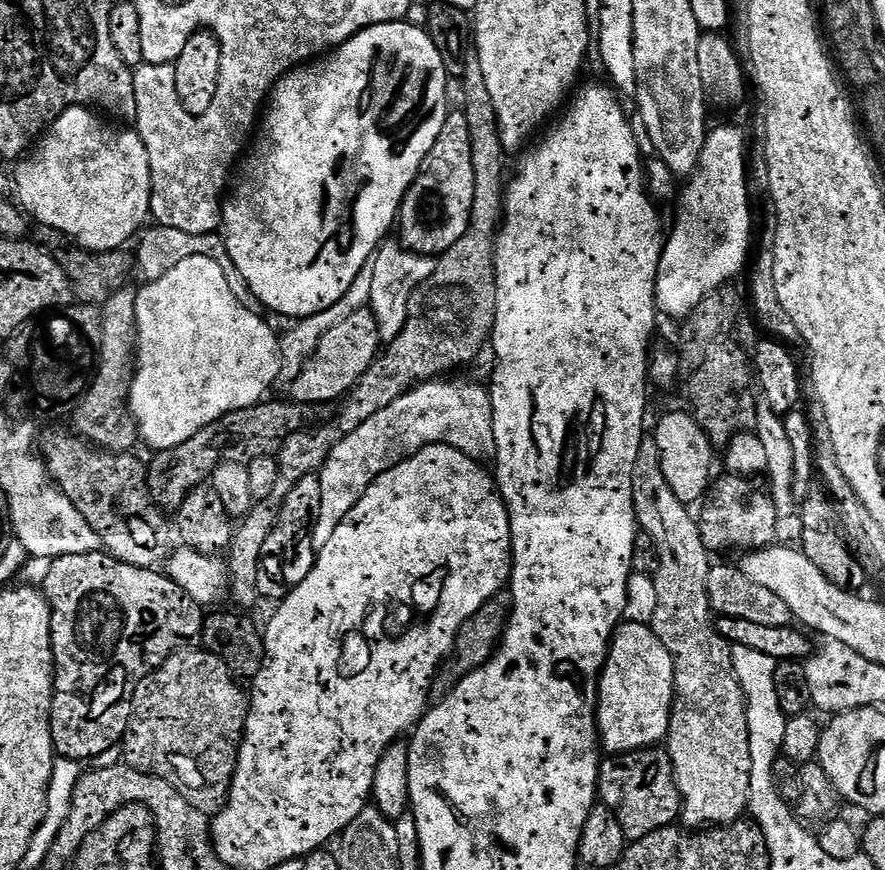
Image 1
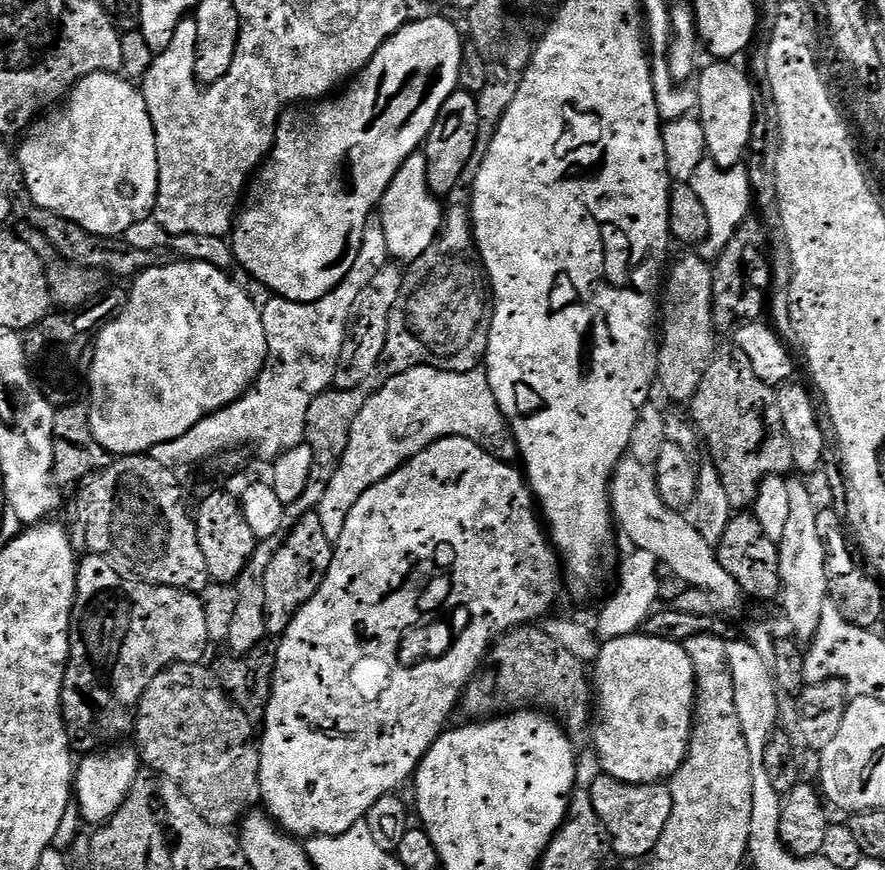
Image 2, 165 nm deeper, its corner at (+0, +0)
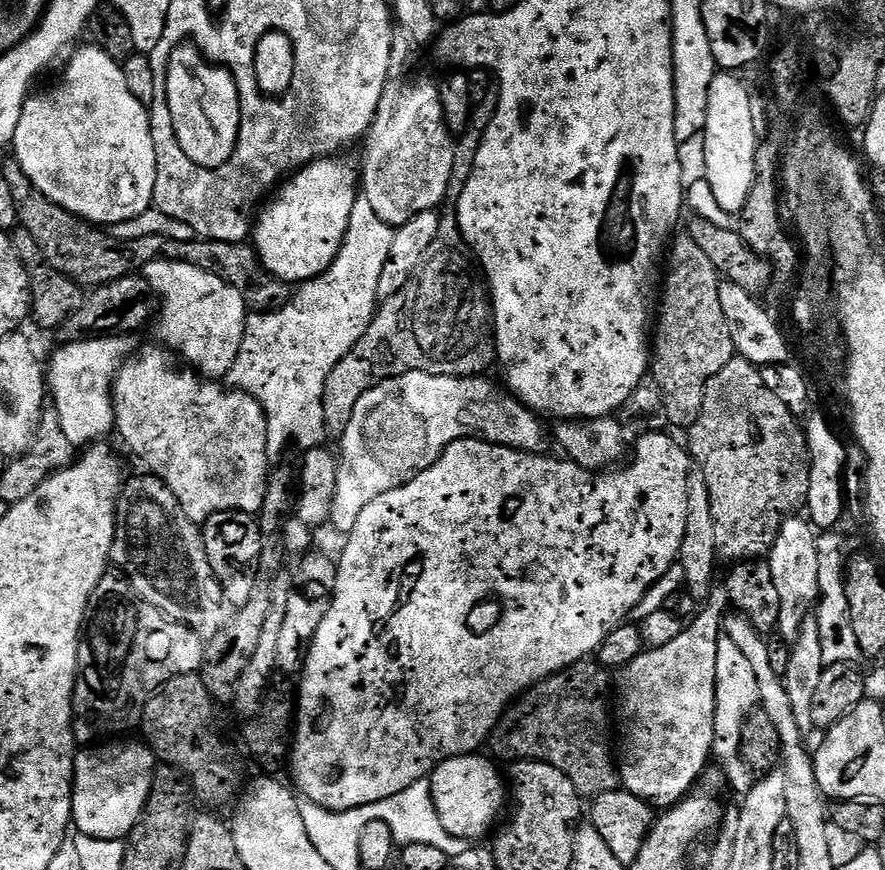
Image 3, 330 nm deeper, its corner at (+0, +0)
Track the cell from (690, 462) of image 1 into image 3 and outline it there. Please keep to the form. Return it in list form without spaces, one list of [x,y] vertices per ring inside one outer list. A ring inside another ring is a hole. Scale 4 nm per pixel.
[[[667,431],[643,433],[637,444],[635,441],[634,455],[623,467],[597,473],[578,466],[574,460],[555,460],[552,454],[519,452],[479,438],[459,440],[440,455],[430,470],[422,470],[401,488],[374,498],[374,502],[362,510],[354,530],[347,533],[344,553],[338,556],[336,565],[336,593],[326,618],[322,618],[322,626],[318,626],[318,634],[314,634],[308,647],[300,684],[298,680],[290,773],[296,779],[299,795],[326,810],[344,812],[402,794],[406,786],[429,779],[441,760],[479,753],[483,749],[480,747],[489,743],[492,732],[513,701],[532,685],[599,653],[600,643],[631,617],[638,602],[642,602],[650,588],[680,558],[686,535],[689,473],[694,464],[684,453],[685,445],[668,435]]]

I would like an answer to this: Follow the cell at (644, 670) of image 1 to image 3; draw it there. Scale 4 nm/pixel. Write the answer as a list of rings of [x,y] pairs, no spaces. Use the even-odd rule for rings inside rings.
[[[720,594],[708,600],[694,619],[684,626],[672,642],[649,647],[634,658],[618,676],[618,728],[624,731],[624,753],[619,753],[618,767],[623,791],[648,801],[664,810],[679,804],[693,791],[696,779],[704,772],[708,760],[713,759],[714,706],[716,705],[716,679],[718,678],[718,642],[722,635],[724,617],[729,611],[727,595]]]

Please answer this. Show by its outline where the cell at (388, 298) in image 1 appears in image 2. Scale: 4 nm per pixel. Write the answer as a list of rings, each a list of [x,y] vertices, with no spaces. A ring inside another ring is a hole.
[[[416,151],[402,163],[378,205],[378,219],[386,230],[389,257],[396,262],[409,262],[426,254],[444,226],[444,216],[441,201],[430,190],[423,151]]]

